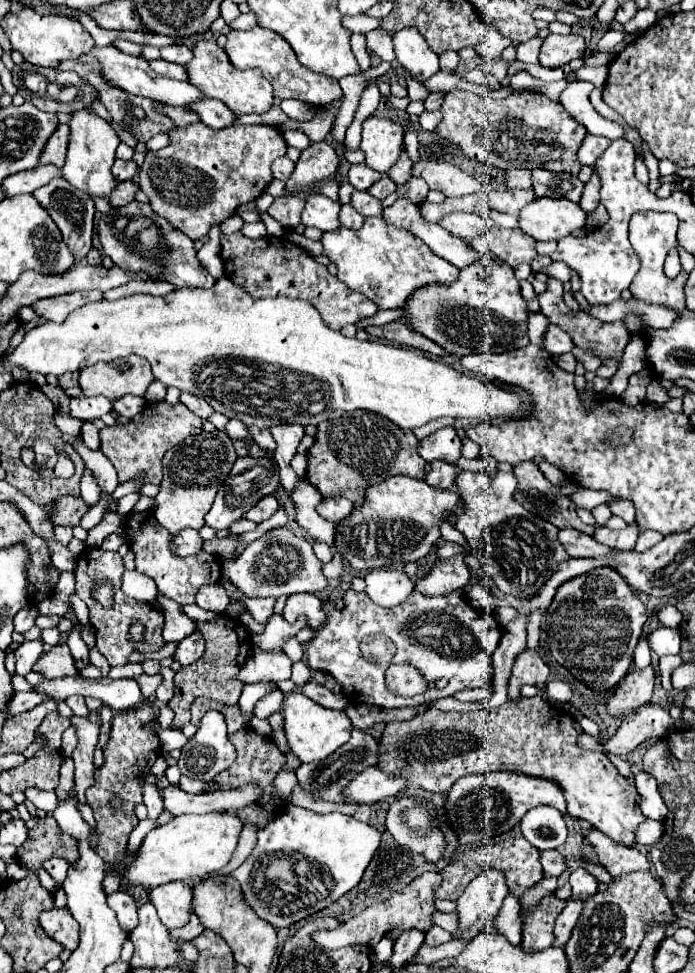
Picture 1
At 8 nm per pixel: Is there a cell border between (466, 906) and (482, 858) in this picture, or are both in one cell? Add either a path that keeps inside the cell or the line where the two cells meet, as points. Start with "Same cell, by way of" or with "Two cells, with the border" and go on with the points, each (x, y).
Two cells, with the border (455, 901), (461, 896), (465, 887), (479, 873), (483, 873), (483, 871), (490, 868), (500, 869), (505, 873), (509, 894)

